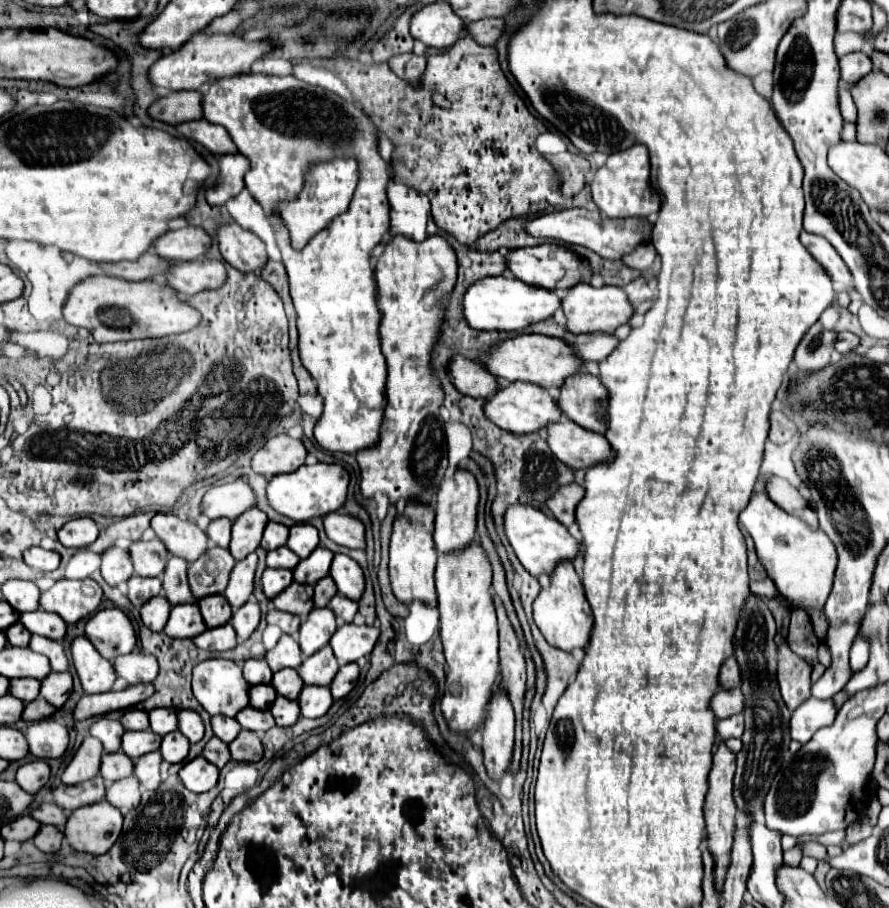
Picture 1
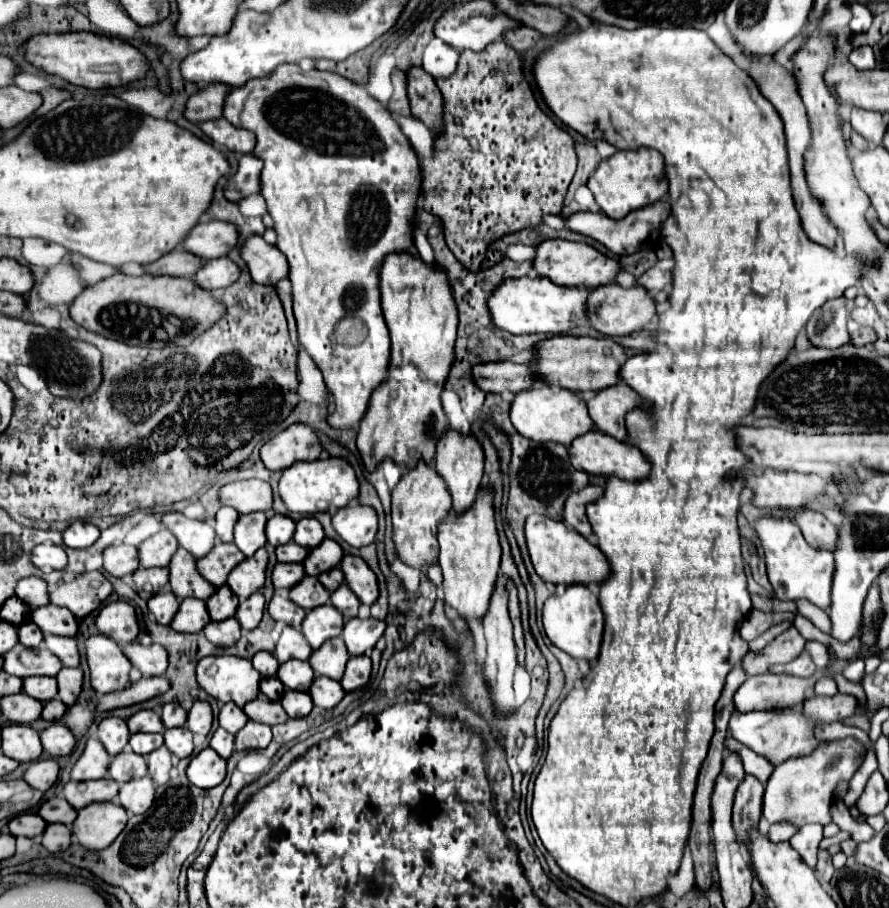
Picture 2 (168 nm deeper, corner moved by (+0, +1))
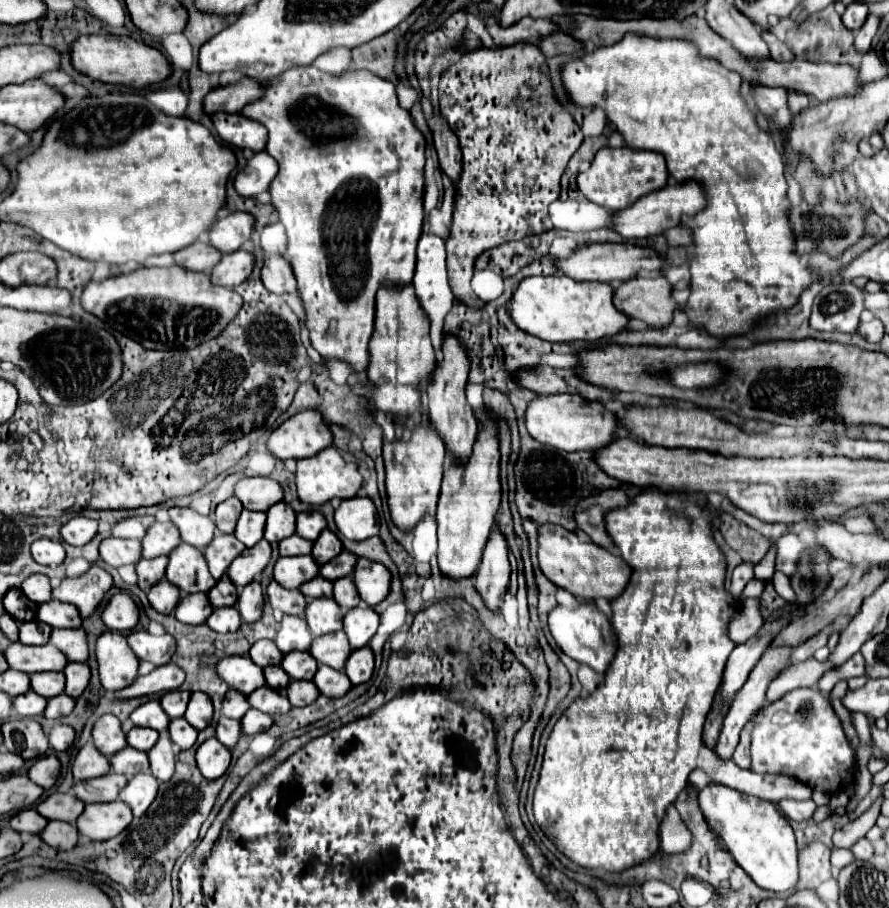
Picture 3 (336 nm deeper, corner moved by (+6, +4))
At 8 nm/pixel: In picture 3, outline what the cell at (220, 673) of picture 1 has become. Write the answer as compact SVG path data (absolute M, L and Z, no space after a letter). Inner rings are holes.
M233 655L233 657L221 659L217 665L217 673L231 687L235 687L247 695L265 685L263 669L259 665L255 665L249 655Z

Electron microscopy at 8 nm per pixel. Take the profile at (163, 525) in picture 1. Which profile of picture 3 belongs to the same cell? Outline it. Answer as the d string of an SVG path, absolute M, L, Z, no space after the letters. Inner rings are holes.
M173 507L169 509L169 517L171 521L179 527L181 531L181 539L197 549L205 549L213 535L215 535L215 523L211 521L211 517L201 515L197 511L193 511L191 507Z

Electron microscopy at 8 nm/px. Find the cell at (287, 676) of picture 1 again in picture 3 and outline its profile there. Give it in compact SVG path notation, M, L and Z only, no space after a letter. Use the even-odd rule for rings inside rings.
M293 651L287 653L281 667L289 673L291 679L313 679L315 671L317 671L317 661L313 661L313 657L309 657L307 651Z

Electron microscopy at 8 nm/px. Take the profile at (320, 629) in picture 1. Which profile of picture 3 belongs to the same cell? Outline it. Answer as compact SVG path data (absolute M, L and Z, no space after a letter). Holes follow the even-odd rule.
M311 599L305 609L305 619L313 637L335 633L343 627L341 607L333 599Z

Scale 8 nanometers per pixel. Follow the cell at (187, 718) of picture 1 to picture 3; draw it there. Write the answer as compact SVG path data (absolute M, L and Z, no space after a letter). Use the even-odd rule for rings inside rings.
M197 691L191 695L191 701L189 701L189 707L187 707L187 713L185 713L185 719L197 729L205 729L211 719L213 719L213 701L209 695Z

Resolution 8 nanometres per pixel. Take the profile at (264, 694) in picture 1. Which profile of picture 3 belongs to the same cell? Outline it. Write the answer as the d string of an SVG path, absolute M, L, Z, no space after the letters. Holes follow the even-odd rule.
M273 665L269 669L263 669L263 673L265 673L265 679L267 679L267 685L273 687L273 689L285 689L285 685L289 685L289 677L281 667Z

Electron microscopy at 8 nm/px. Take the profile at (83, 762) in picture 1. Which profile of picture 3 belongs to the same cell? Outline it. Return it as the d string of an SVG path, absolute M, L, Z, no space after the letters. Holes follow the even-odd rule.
M87 743L85 747L79 749L79 753L73 761L73 777L75 777L75 781L95 779L95 777L107 775L109 767L111 767L109 759L93 743Z

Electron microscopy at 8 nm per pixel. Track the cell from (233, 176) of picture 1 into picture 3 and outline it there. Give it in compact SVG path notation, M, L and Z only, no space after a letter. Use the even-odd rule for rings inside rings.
M259 151L255 153L247 167L237 173L235 177L235 189L243 197L255 197L269 189L269 181L277 175L277 161L269 157L269 153Z

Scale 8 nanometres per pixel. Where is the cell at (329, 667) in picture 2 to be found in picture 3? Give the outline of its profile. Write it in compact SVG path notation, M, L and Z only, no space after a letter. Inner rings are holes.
M343 631L329 633L325 637L317 637L309 649L309 653L319 661L333 669L345 669L345 661L351 655L349 641Z

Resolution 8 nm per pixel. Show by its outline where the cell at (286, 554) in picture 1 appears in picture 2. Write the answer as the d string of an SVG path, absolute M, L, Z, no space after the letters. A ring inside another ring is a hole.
M293 540L287 542L287 544L283 544L283 546L279 546L279 548L275 550L277 562L303 562L305 556L307 556L307 552L309 552L307 548L295 544Z

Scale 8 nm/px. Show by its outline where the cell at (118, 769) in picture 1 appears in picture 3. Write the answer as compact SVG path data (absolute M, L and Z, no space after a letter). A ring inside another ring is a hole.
M125 747L119 753L115 753L109 759L109 763L111 763L111 769L115 773L121 773L121 775L127 775L127 777L133 777L133 775L149 769L147 753L133 749L133 747Z

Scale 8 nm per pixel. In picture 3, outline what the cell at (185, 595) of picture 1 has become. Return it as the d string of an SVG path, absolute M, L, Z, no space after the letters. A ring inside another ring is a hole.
M179 543L177 549L173 549L165 575L183 593L207 593L215 585L203 553L189 543Z

